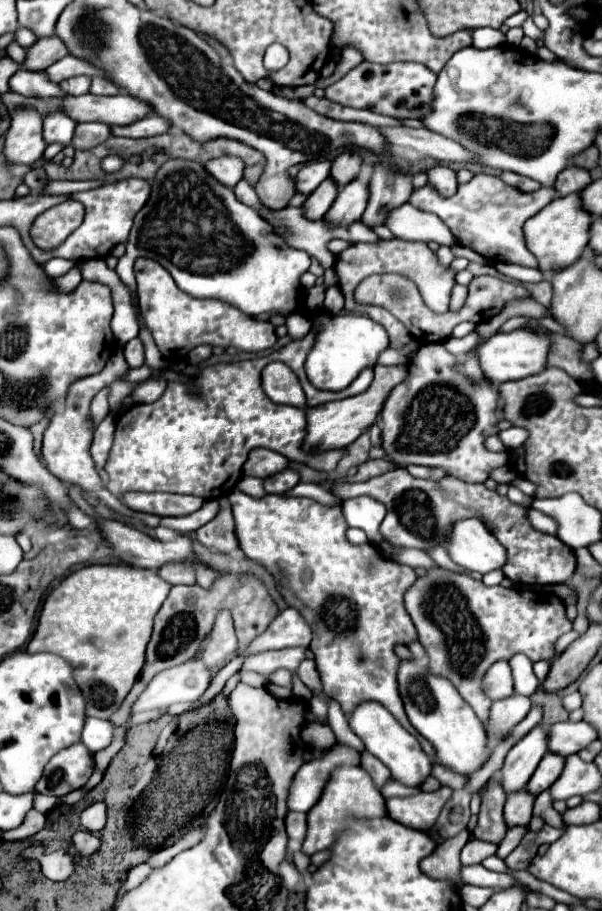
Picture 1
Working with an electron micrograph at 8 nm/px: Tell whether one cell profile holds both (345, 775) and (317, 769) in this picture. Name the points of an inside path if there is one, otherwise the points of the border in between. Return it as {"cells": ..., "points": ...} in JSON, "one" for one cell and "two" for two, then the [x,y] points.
{"cells":"two","points":[[306,813],[316,805],[322,790],[325,788],[326,780],[328,780],[330,774],[338,766],[342,764],[360,765]]}

